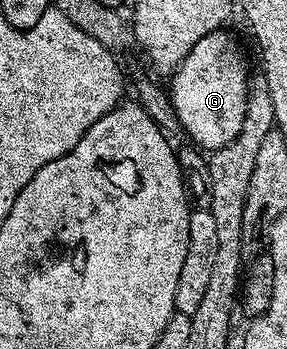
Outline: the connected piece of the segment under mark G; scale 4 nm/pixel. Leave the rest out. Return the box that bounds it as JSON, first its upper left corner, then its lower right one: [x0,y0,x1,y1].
[168,29,252,153]

